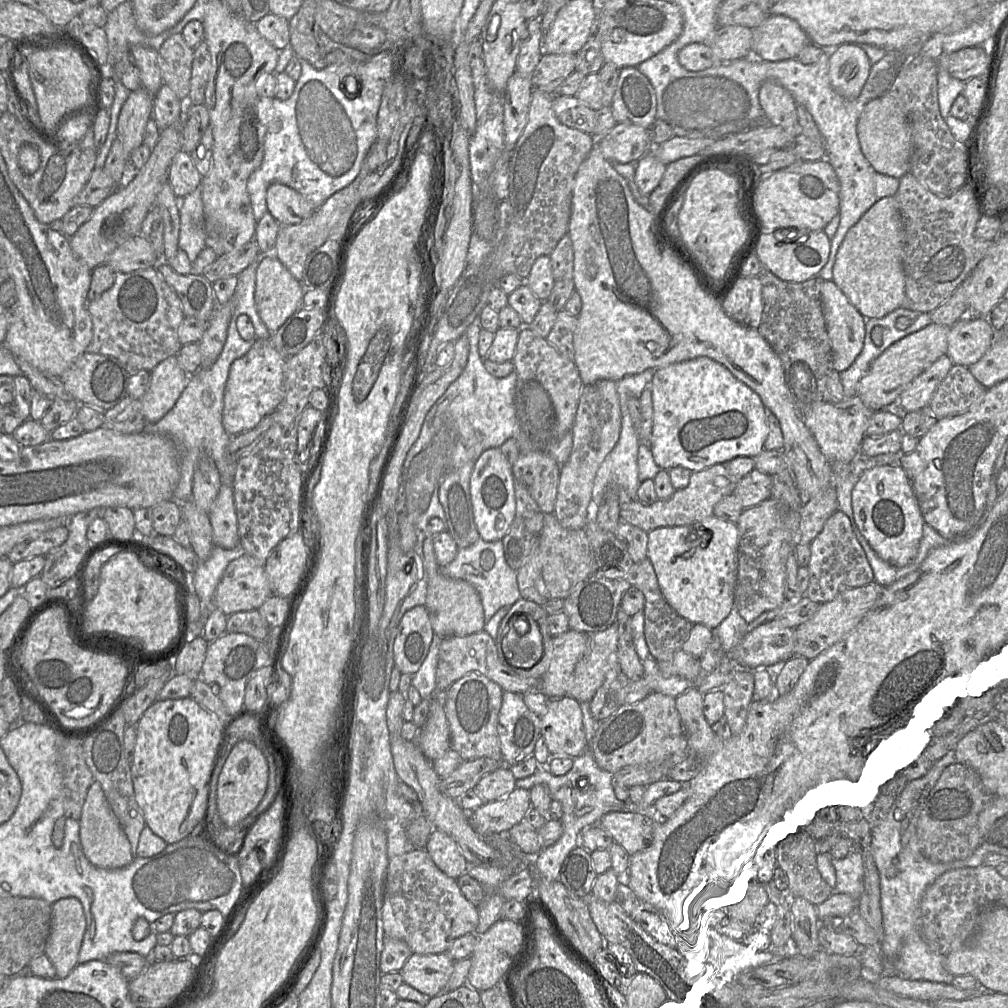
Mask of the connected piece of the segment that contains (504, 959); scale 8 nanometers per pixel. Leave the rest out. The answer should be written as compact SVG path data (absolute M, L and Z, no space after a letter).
M500 919L485 933L478 935L473 953L469 956L472 964L468 984L479 992L492 988L501 979L511 957L517 952L522 940L521 927L516 921Z

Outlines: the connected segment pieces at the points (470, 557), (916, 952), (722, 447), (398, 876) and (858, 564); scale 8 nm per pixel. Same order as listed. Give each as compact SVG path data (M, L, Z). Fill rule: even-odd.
M479 538L469 547L458 548L455 559L448 565L440 567L440 571L447 577L465 580L474 586L480 596L486 622L500 608L511 607L522 598L516 571L508 565L505 559L502 540L485 541Z
M944 735L934 748L926 751L920 763L899 770L870 823L871 852L880 877L883 939L881 946L861 946L858 952L862 964L860 977L867 981L876 982L879 976L889 975L951 984L954 977L945 967L946 955L933 952L916 928L916 920L921 916L921 899L926 888L941 874L983 865L989 845L983 841L968 858L941 863L929 861L920 851L916 834L919 798L930 782L930 771L949 750L950 735Z
M700 356L655 369L649 388L653 423L648 445L662 470L681 466L702 471L737 456L756 457L764 450L768 424L762 400L717 361Z
M412 849L389 859L382 906L385 936L405 941L415 954L447 952L454 940L475 932L478 909L462 894L457 879L442 872L425 849Z
M836 510L825 522L810 545L809 584L805 595L813 602L822 604L832 601L849 588L857 588L874 580L873 570L858 542L848 516Z

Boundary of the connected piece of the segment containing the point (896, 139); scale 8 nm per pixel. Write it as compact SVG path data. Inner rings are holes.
M885 93L865 105L858 119L857 135L862 153L876 172L898 179L909 172L912 152L911 129L894 97Z

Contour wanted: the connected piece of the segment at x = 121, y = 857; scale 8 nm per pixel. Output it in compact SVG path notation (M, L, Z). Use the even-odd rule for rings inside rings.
M94 781L88 789L79 823L82 850L92 865L101 869L113 870L132 863L134 858L129 840L97 781Z

